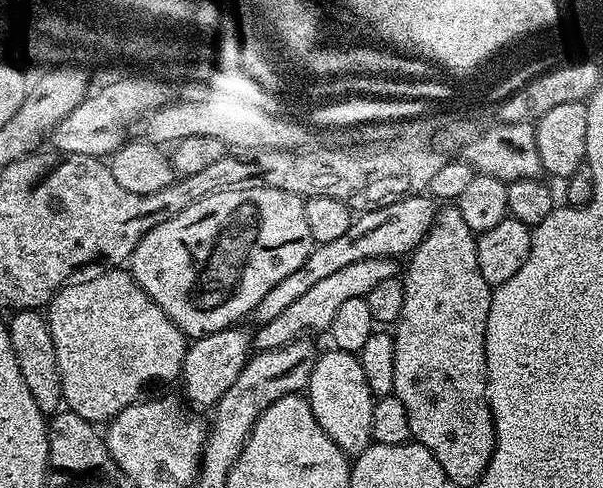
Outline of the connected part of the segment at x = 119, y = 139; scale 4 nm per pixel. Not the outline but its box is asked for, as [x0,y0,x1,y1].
[49,75,172,157]

